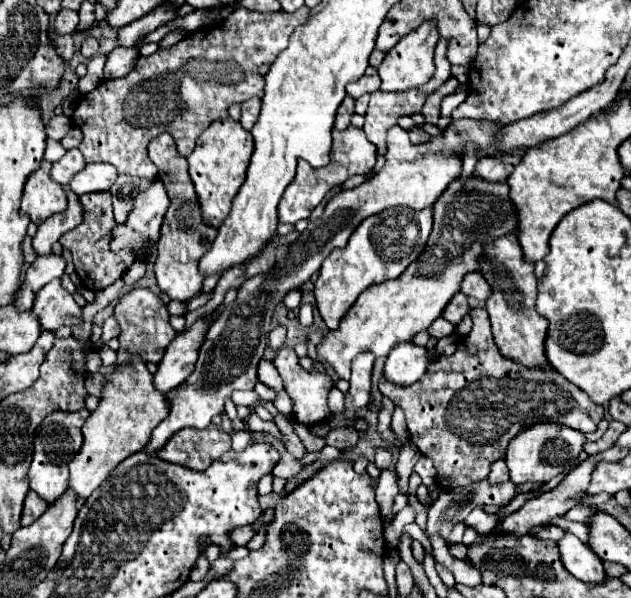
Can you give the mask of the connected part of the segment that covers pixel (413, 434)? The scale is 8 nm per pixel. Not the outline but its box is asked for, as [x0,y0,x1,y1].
[379,309,603,489]

